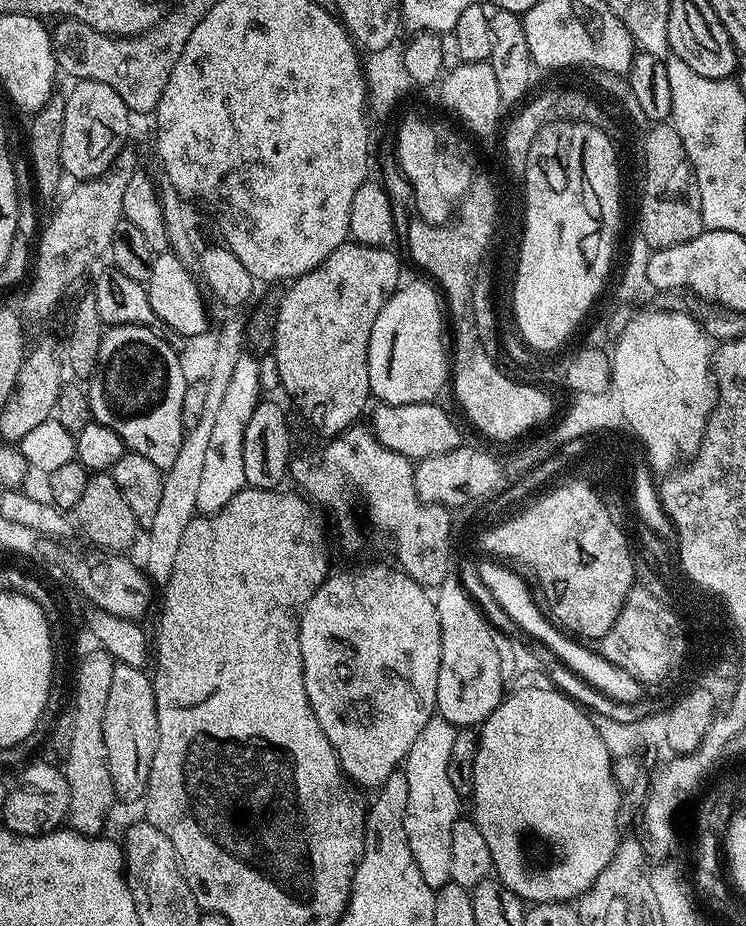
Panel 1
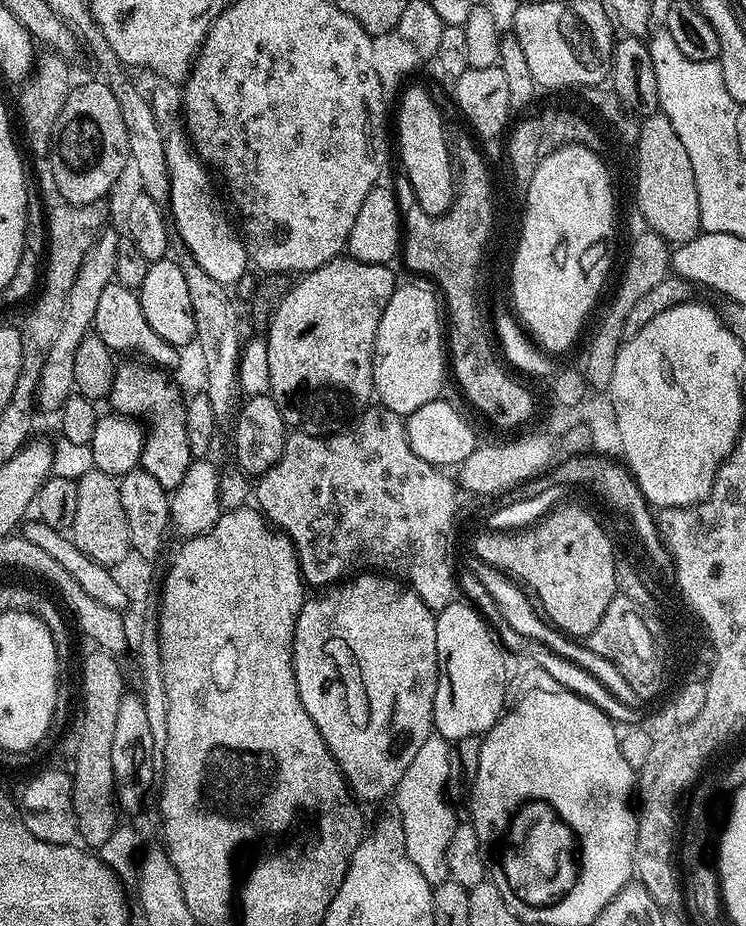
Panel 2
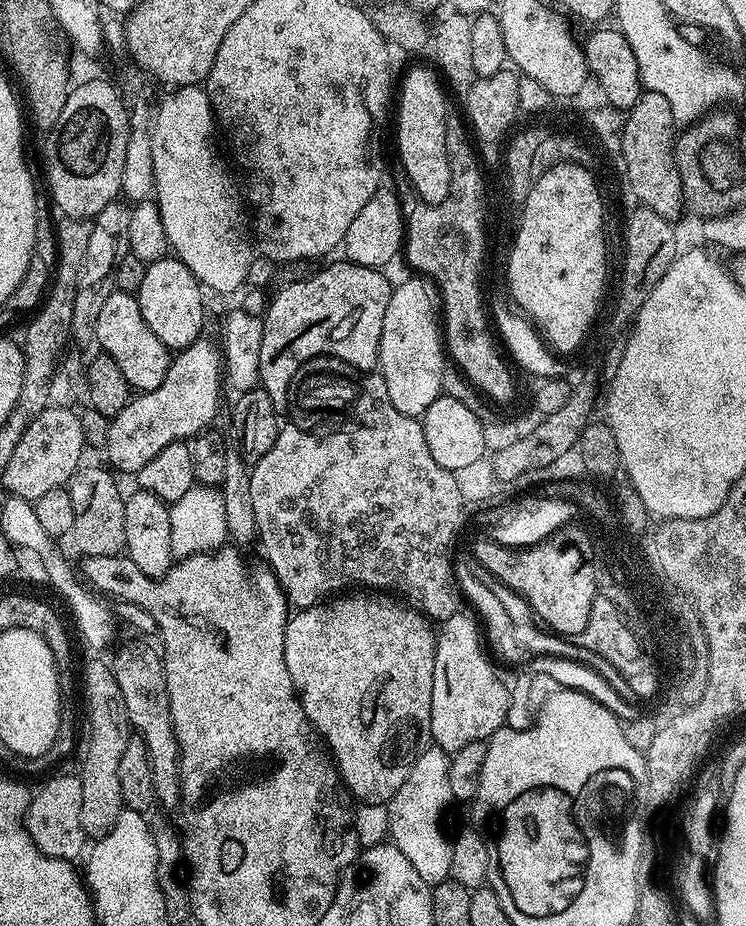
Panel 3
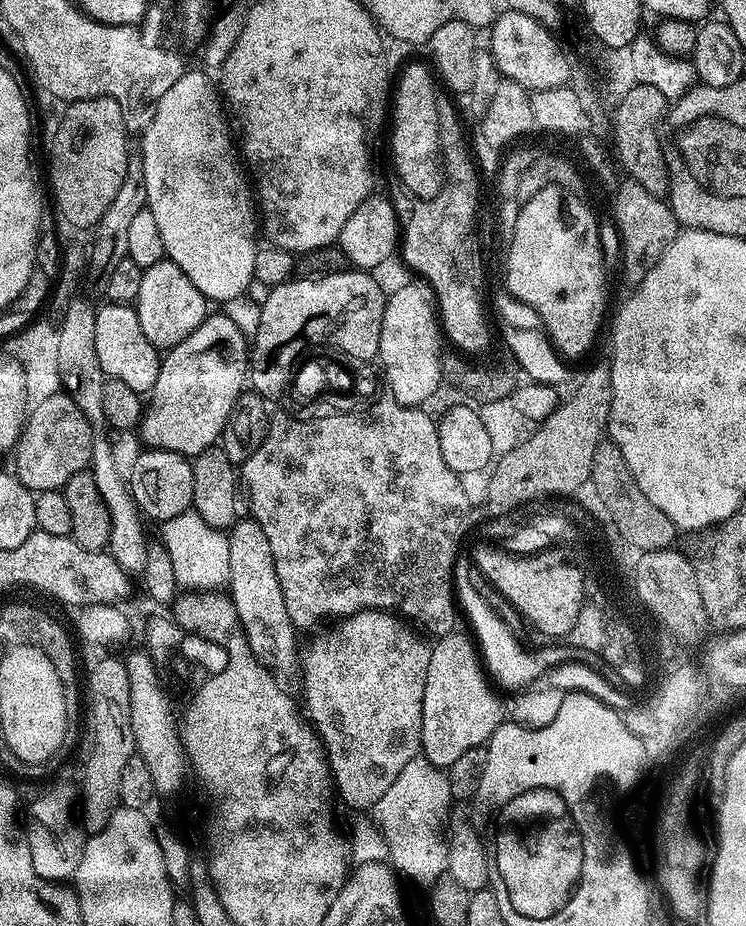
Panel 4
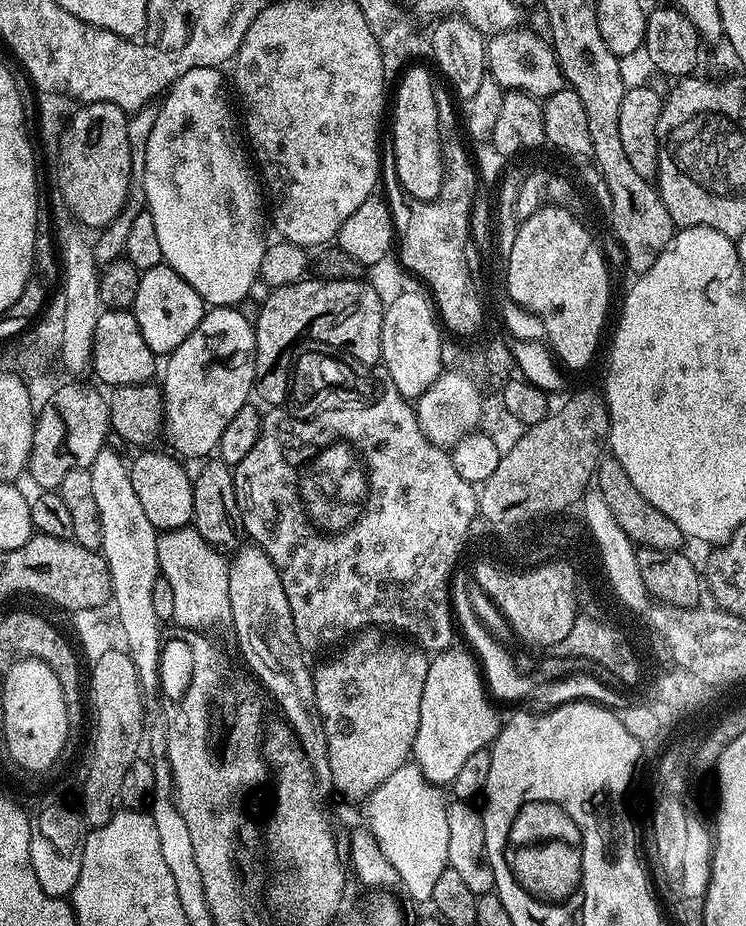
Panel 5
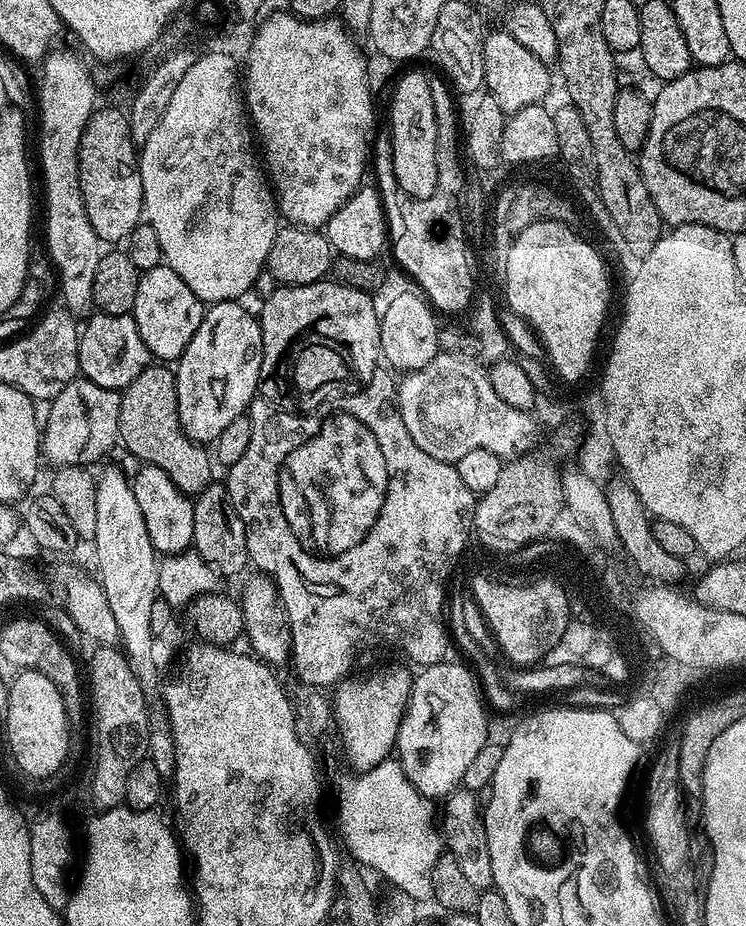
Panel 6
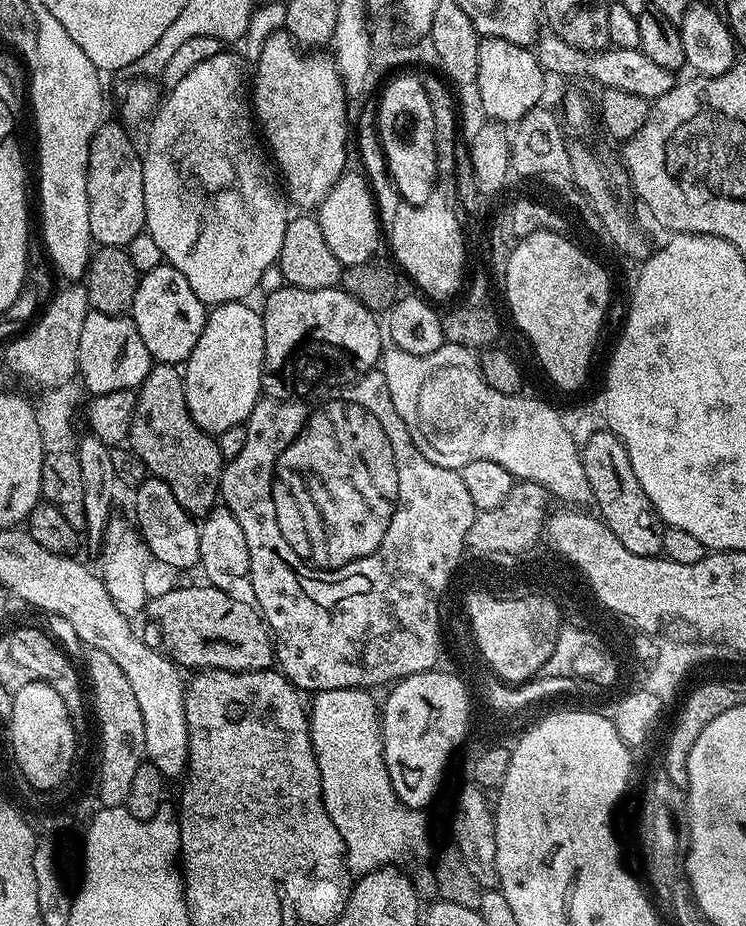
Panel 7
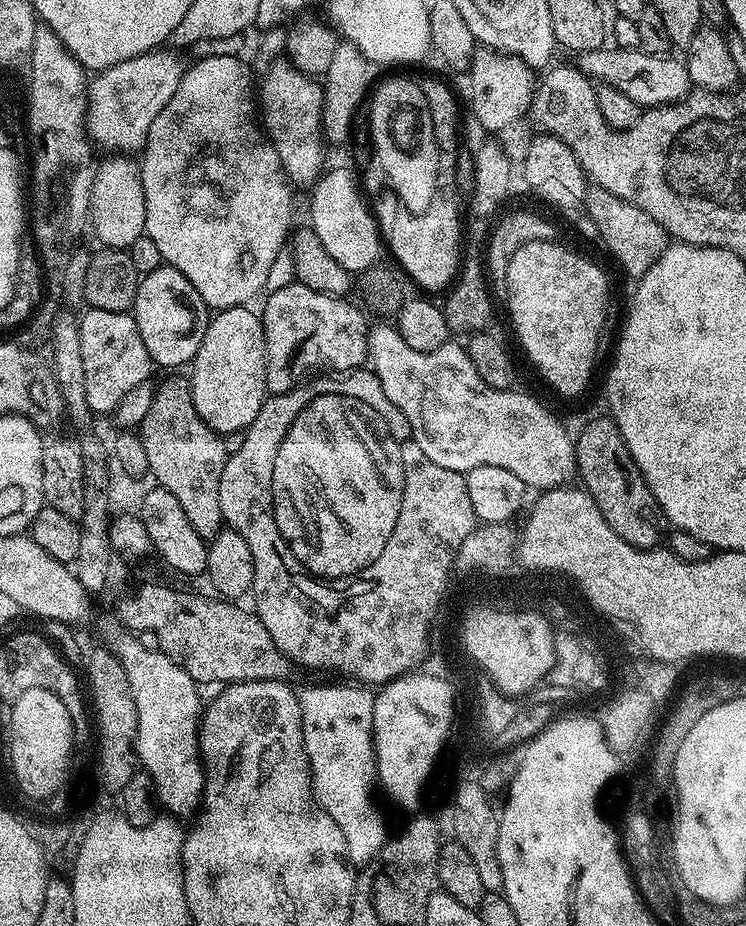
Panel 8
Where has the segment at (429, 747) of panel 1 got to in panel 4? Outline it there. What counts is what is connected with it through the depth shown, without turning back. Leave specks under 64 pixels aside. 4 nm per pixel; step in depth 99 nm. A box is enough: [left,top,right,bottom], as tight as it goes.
[374,760,452,886]

